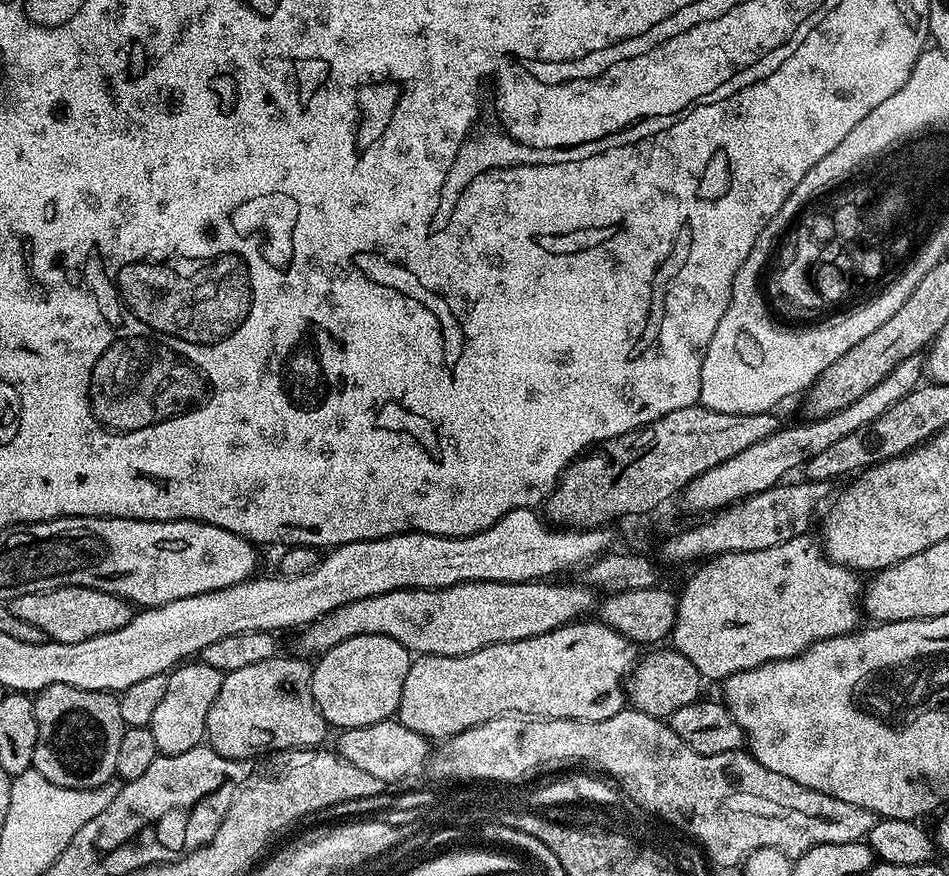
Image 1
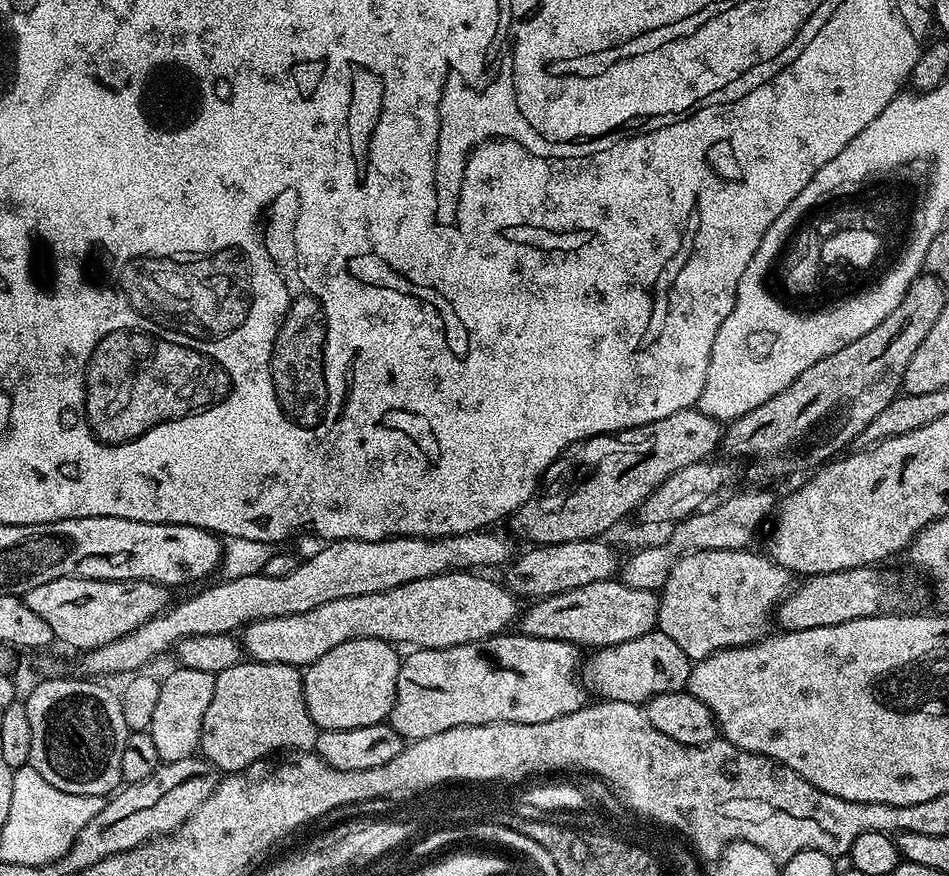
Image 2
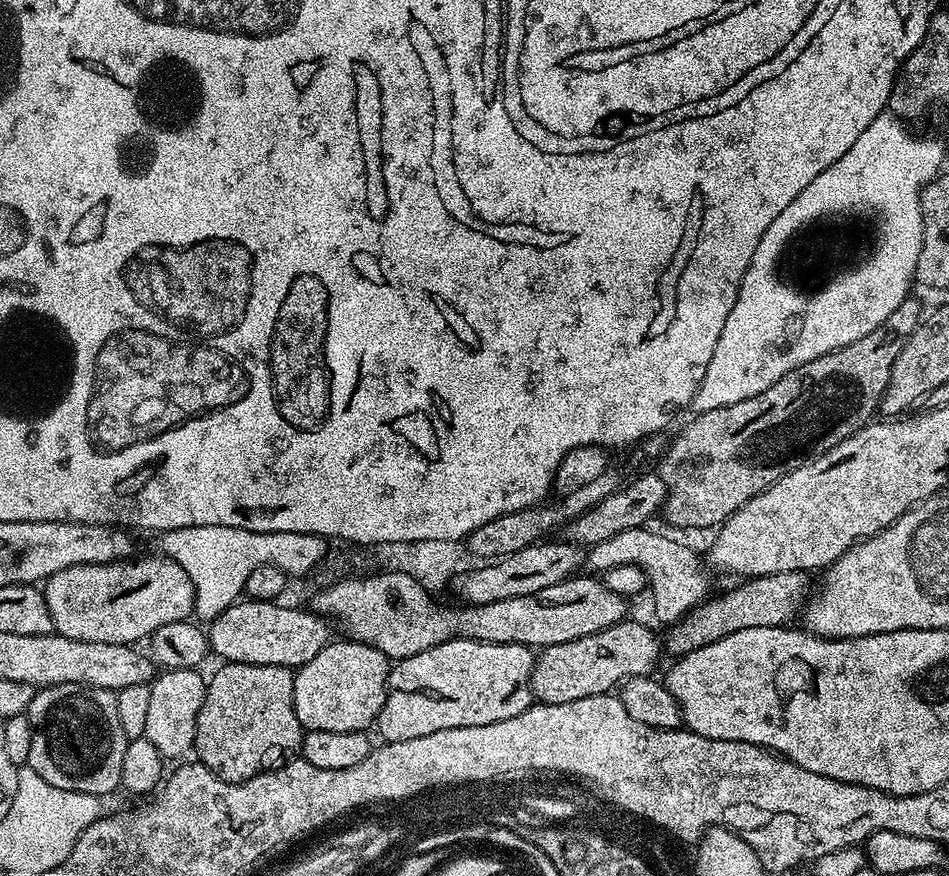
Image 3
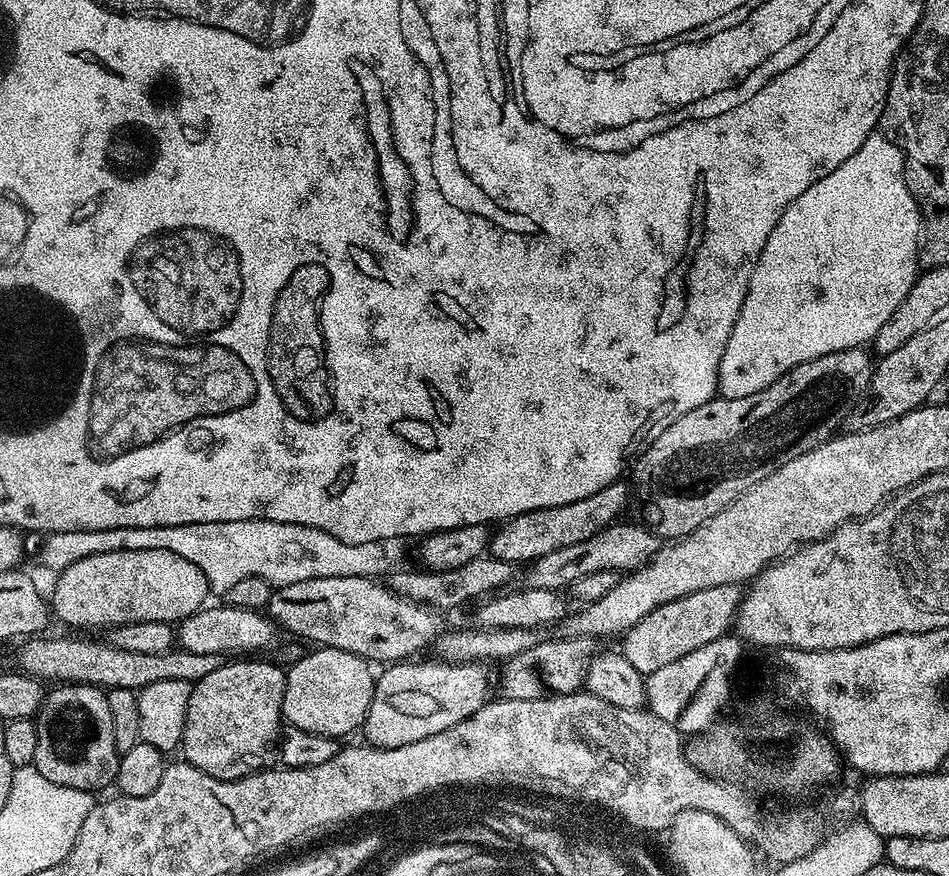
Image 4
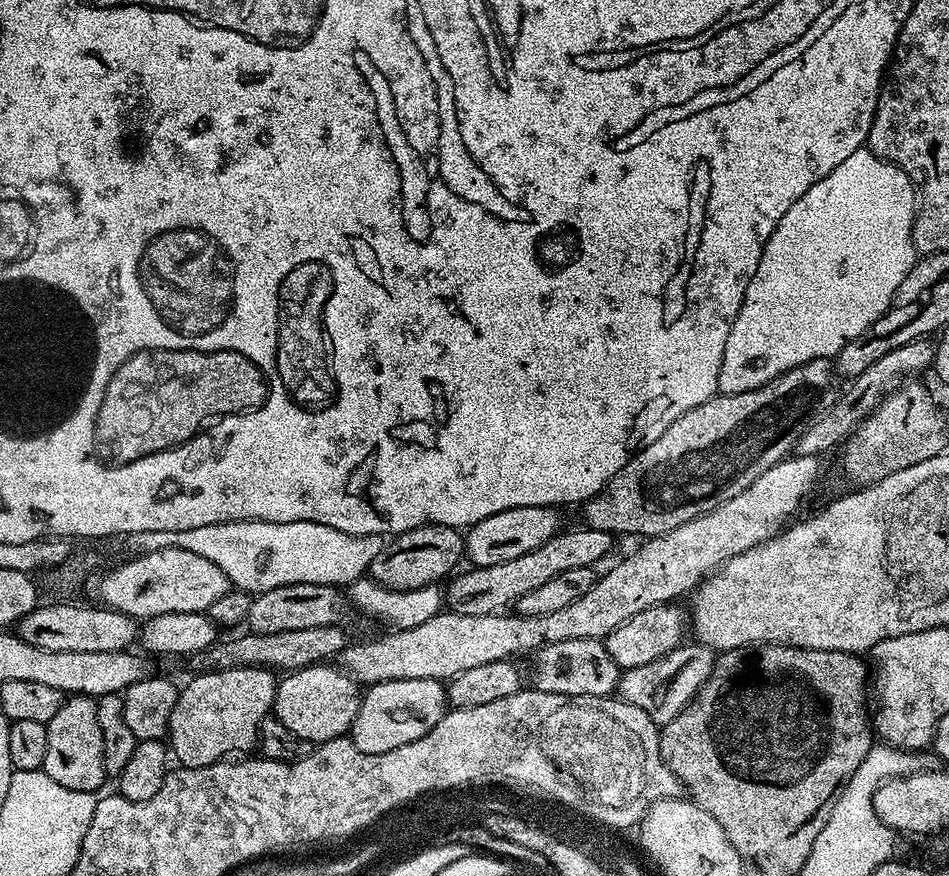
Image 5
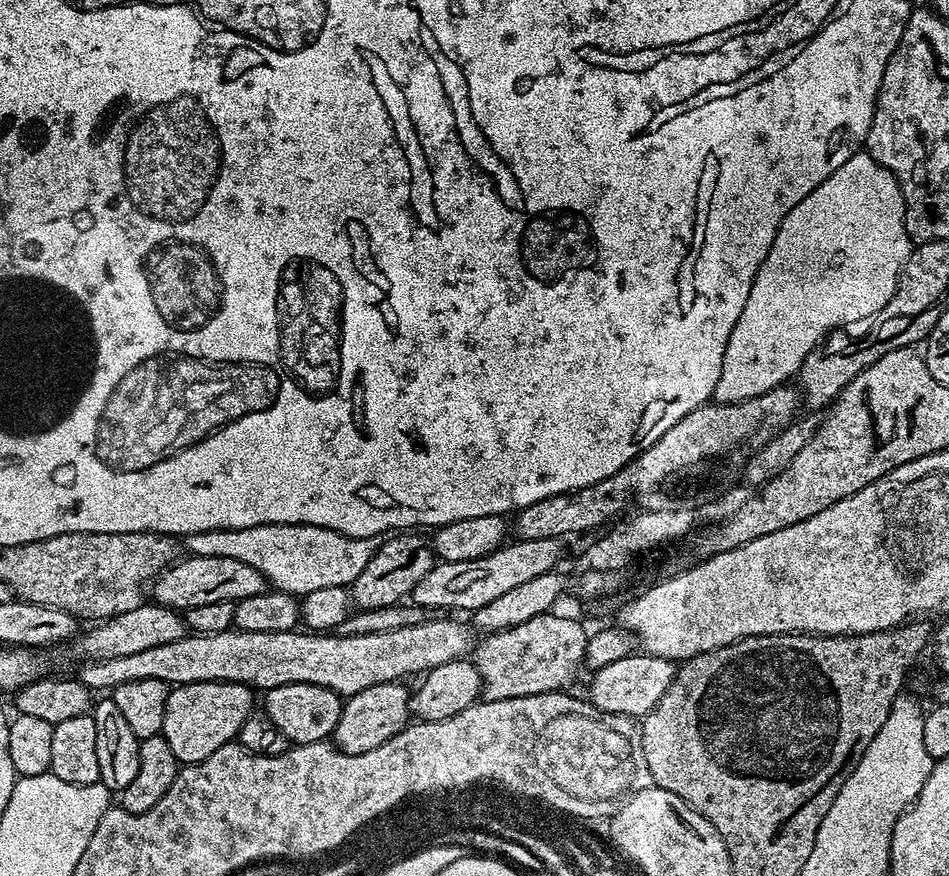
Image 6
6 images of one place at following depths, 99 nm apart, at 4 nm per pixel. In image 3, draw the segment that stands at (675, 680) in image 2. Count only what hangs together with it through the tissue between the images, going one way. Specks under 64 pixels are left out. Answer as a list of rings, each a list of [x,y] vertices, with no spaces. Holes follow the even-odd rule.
[[[625,618],[621,624],[600,630],[598,634],[590,634],[586,638],[578,638],[574,642],[562,642],[549,648],[539,649],[532,661],[532,694],[541,704],[557,704],[558,702],[578,702],[578,698],[603,696],[619,689],[625,680],[635,676],[646,676],[655,673],[656,663],[662,656],[662,644],[644,624],[633,618]]]

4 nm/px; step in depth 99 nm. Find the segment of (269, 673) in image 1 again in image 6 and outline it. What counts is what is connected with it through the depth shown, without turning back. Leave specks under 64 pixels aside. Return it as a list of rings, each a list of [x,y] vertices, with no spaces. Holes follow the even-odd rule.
[[[194,682],[178,684],[169,691],[166,698],[166,718],[162,718],[162,735],[170,742],[174,758],[181,765],[197,764],[214,750],[233,743],[242,730],[242,722],[254,710],[252,704],[253,689],[245,684],[230,682]]]

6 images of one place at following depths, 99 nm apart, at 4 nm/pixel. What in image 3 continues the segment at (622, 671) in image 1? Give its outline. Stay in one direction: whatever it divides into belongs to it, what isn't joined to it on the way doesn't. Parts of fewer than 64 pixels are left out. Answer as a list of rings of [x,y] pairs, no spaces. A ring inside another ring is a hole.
[[[447,640],[430,650],[422,650],[422,654],[414,654],[405,660],[397,660],[391,665],[388,674],[388,693],[386,702],[380,711],[380,717],[376,719],[375,731],[384,735],[385,741],[406,742],[410,738],[422,738],[426,734],[434,734],[438,730],[450,730],[462,726],[486,726],[490,722],[502,722],[506,718],[514,718],[522,714],[522,710],[532,707],[534,697],[532,694],[532,661],[534,659],[533,649],[521,644],[491,644],[490,642],[478,642],[477,640]]]

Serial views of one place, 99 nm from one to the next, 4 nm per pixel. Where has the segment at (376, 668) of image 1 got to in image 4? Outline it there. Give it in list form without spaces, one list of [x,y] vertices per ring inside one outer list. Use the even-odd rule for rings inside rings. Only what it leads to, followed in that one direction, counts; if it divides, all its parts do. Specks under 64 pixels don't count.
[[[317,647],[316,652],[305,651],[299,660],[291,661],[284,678],[284,697],[282,698],[283,719],[289,724],[298,726],[298,730],[306,730],[310,734],[326,734],[343,738],[363,725],[366,714],[370,710],[370,702],[374,694],[374,672],[371,672],[369,661],[358,654],[350,654],[346,650]]]

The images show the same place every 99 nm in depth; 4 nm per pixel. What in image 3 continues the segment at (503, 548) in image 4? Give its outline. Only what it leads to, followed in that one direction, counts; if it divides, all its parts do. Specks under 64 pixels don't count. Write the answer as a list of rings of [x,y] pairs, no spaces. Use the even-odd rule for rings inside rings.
[[[655,472],[645,476],[636,476],[628,485],[617,487],[602,502],[598,502],[590,510],[586,510],[578,518],[565,524],[562,529],[563,539],[577,546],[591,546],[598,542],[606,542],[606,538],[614,538],[614,534],[622,534],[622,530],[634,530],[645,527],[652,515],[659,513],[668,496],[666,486]]]

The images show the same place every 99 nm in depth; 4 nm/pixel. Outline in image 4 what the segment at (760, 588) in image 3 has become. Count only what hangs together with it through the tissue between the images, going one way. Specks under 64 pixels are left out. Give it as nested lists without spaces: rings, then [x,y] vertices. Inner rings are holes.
[[[727,584],[710,586],[710,590],[694,590],[694,594],[686,594],[674,602],[666,602],[650,610],[650,614],[646,614],[642,622],[623,633],[622,655],[643,676],[649,676],[654,670],[662,670],[662,666],[670,666],[670,662],[678,662],[678,658],[694,650],[702,650],[706,642],[714,642],[729,635],[741,599],[741,585]]]

